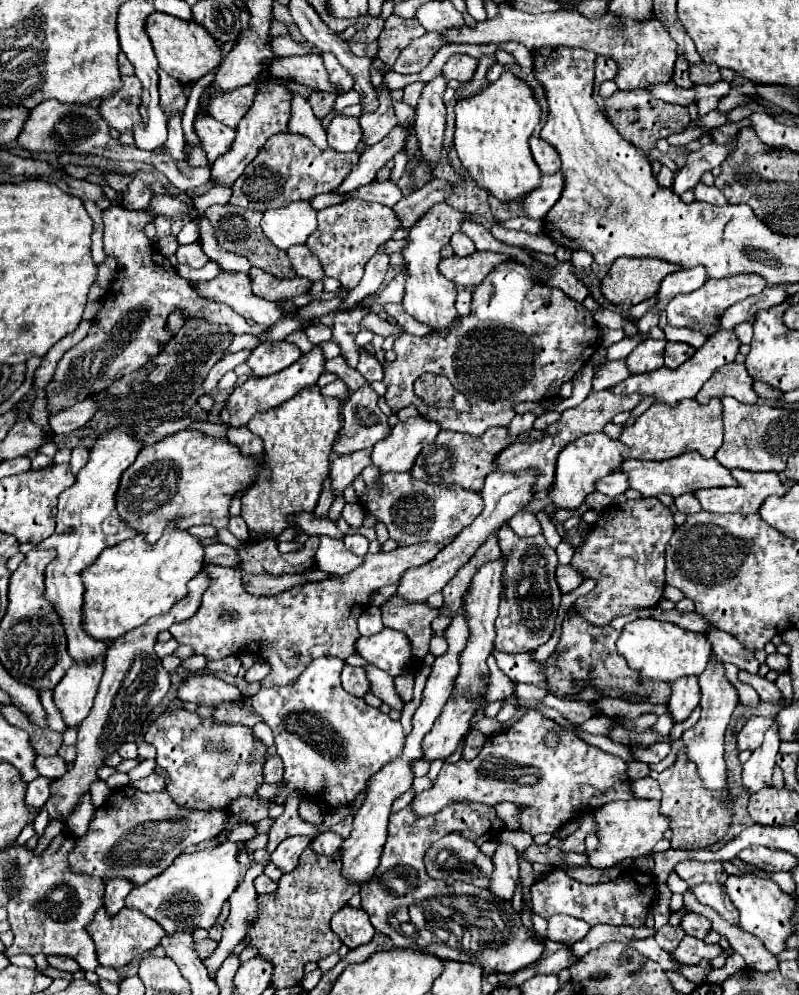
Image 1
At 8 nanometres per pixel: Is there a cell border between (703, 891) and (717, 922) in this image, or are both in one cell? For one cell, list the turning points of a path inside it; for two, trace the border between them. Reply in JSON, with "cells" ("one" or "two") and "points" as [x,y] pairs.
{"cells":"two","points":[[689,889],[693,895],[696,895],[701,905],[713,908],[732,926],[739,926]]}

